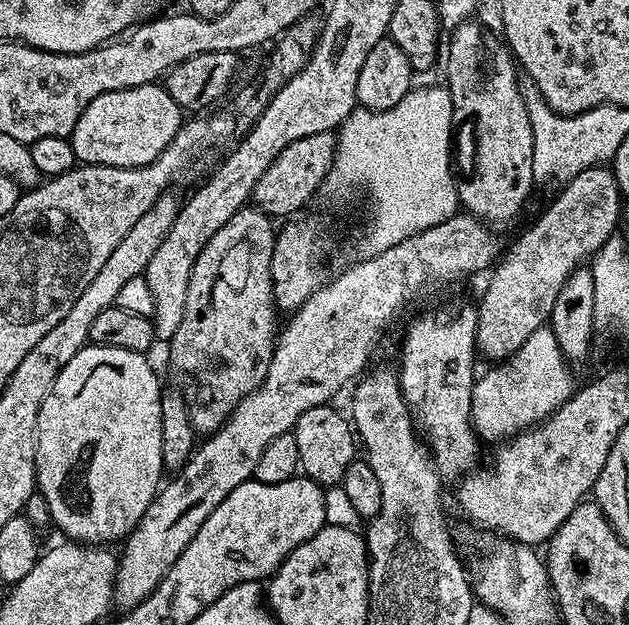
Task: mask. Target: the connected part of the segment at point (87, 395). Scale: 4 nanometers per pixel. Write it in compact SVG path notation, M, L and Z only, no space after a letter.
M91 343L60 370L56 382L48 390L44 402L40 406L38 415L38 437L36 438L36 458L34 459L34 478L37 491L42 492L46 499L46 508L54 519L54 524L63 532L65 539L70 542L89 544L91 546L110 546L113 540L121 541L136 528L137 524L144 518L145 511L153 502L160 485L163 483L162 472L164 465L160 458L160 398L162 397L163 385L158 385L158 376L154 373L152 365L146 361L147 357L140 352L133 352L131 349L118 349L108 345Z

